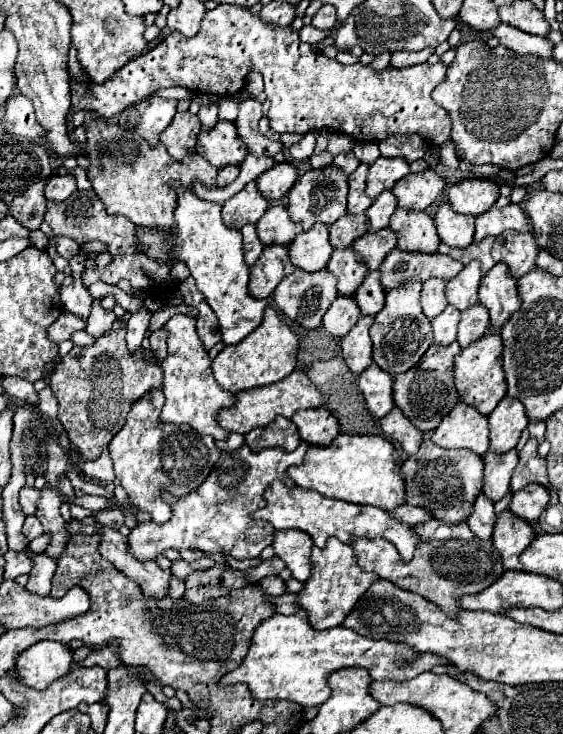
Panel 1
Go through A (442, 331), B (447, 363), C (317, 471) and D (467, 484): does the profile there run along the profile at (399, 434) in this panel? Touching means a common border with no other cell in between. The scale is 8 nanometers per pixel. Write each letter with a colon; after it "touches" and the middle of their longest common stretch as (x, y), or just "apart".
A: apart
B: touches (408, 418)
C: touches (391, 441)
D: touches (419, 447)

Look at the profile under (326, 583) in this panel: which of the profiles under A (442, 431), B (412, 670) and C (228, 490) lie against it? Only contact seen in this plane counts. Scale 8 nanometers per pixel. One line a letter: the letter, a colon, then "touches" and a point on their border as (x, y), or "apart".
A: apart
B: touches (315, 627)
C: apart

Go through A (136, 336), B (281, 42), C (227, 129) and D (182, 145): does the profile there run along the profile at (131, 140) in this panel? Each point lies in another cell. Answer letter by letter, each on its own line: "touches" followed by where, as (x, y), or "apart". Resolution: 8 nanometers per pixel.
A: apart
B: touches (96, 114)
C: touches (206, 159)
D: touches (172, 154)

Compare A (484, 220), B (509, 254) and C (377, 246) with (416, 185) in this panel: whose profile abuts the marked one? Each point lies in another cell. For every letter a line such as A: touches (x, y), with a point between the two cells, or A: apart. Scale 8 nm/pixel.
A: apart
B: apart
C: apart

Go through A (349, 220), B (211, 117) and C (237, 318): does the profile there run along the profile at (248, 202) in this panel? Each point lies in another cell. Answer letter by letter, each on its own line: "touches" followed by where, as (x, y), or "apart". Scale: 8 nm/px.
A: apart
B: apart
C: touches (224, 223)

